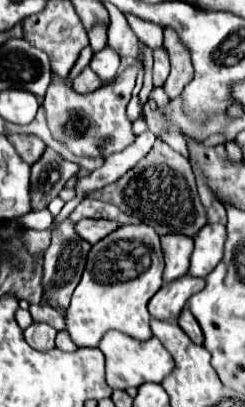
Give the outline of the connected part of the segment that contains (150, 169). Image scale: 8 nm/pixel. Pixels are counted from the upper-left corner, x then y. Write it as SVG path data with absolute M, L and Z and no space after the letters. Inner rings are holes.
M159 139L155 141L149 155L143 157L133 169L129 169L119 181L99 191L93 191L89 197L97 197L101 201L117 205L123 213L151 225L159 235L181 233L187 237L195 237L197 231L207 225L207 213L197 195L195 175L191 171L189 159L173 151L167 143Z

